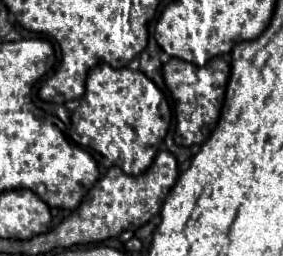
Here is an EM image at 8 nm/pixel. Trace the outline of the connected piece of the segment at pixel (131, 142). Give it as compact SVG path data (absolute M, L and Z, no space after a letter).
M101 64L97 68L93 68L87 76L85 88L87 90L79 100L79 108L73 112L73 118L71 118L73 142L83 148L93 148L93 150L101 152L115 166L119 166L125 174L131 174L131 176L143 174L151 166L153 158L157 156L159 144L165 138L169 122L171 122L171 110L169 110L169 104L167 104L165 96L161 94L161 90L143 72L133 72L129 68L115 70L109 64Z

